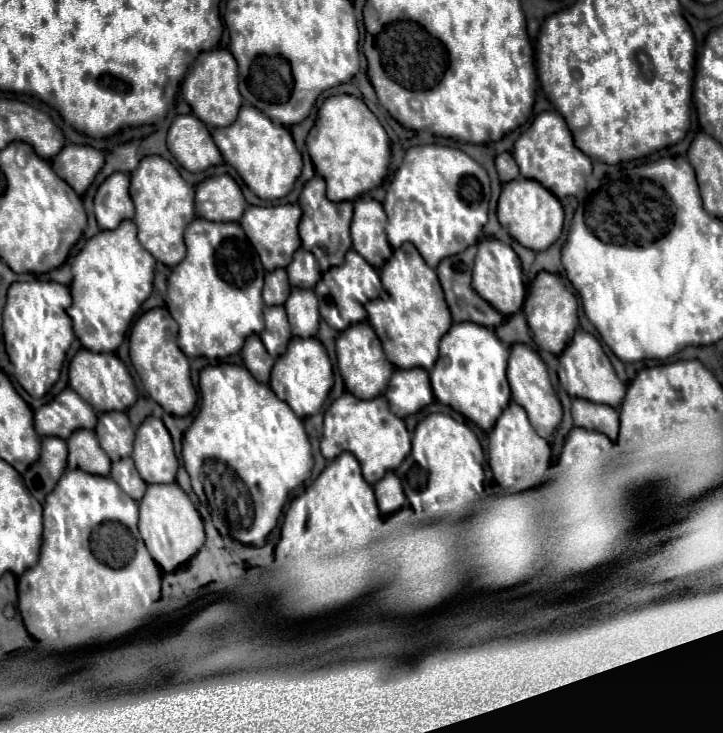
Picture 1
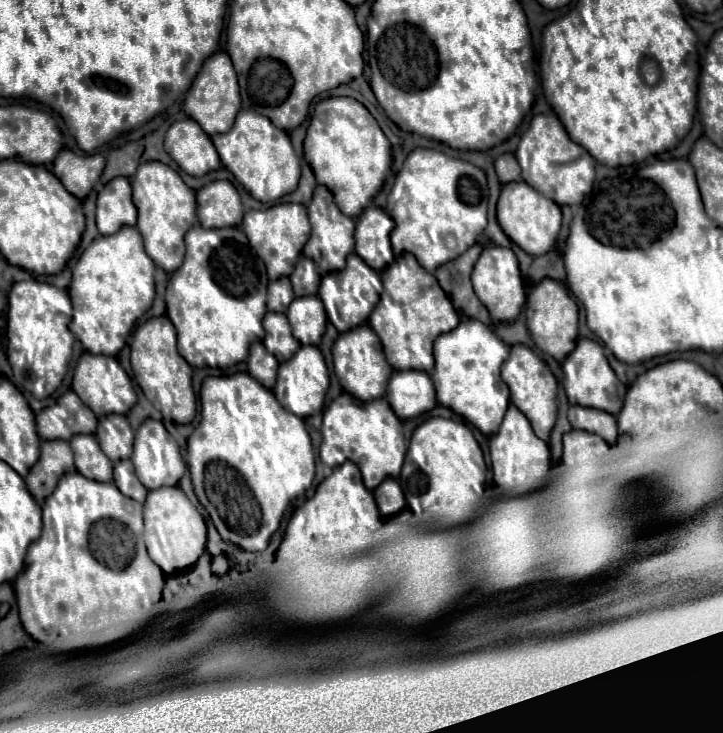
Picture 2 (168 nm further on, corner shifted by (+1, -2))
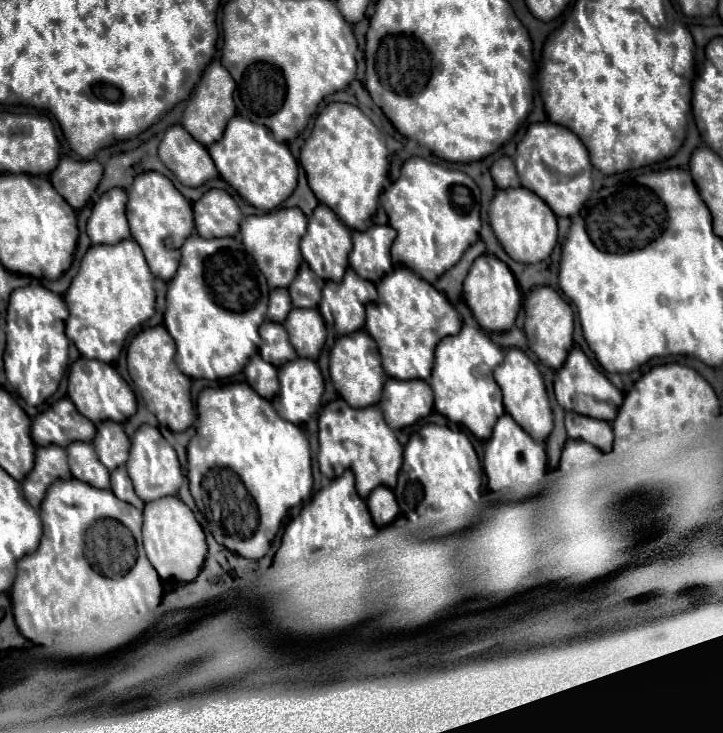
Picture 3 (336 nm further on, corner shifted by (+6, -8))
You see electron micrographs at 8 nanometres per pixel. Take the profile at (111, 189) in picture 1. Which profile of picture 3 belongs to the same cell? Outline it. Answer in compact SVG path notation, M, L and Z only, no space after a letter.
M112 188L100 196L88 218L88 236L92 244L118 244L118 240L130 238L130 228L126 222L126 192L122 188Z

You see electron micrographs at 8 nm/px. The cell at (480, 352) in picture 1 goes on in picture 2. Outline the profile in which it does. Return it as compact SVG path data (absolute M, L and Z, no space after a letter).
M467 318L455 330L441 334L435 340L435 370L431 374L439 404L469 420L483 434L495 434L509 406L509 388L499 374L507 354L509 346L501 342L489 326L473 318Z

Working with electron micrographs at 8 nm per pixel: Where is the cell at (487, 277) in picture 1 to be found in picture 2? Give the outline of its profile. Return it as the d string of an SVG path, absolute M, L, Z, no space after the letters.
M495 244L485 246L479 260L475 262L471 282L473 282L473 290L475 290L477 298L487 306L491 318L495 318L499 322L513 322L519 316L521 306L525 302L525 290L523 290L517 256L513 254L511 248L501 248Z

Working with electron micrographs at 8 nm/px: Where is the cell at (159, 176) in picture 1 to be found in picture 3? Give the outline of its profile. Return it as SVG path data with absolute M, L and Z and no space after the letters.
M144 172L136 176L132 188L128 190L126 216L128 216L132 238L144 250L152 274L168 282L178 270L182 242L194 232L192 202L188 202L164 174Z

